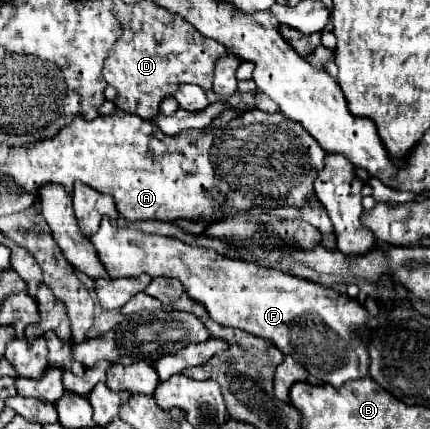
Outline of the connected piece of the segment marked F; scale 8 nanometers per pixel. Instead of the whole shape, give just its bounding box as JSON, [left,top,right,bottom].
[91,217,367,387]

